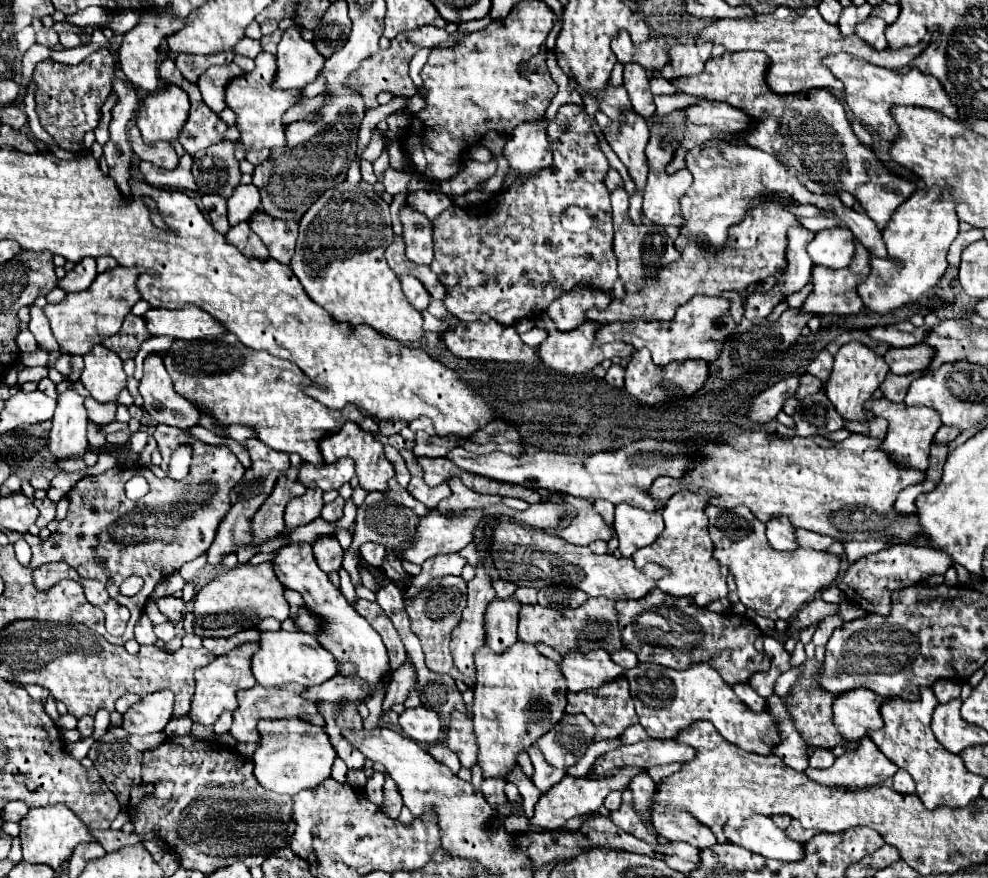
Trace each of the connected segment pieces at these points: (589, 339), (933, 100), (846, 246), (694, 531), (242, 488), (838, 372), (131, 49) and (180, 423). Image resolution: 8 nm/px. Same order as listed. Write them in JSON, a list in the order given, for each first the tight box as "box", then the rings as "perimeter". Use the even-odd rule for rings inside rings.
[{"box":[536,315,612,373],"perimeter":[[[542,315],[536,323],[538,325],[544,325],[548,329],[548,339],[538,347],[538,355],[544,361],[544,365],[550,367],[550,369],[566,371],[566,373],[588,373],[596,365],[600,365],[604,359],[610,359],[612,357],[612,351],[608,351],[602,345],[596,345],[594,343],[594,335],[598,331],[598,323],[586,321],[578,329],[572,329],[572,331],[558,331],[554,327],[554,323],[546,315]]]},{"box":[822,53,958,141],"perimeter":[[[838,53],[838,55],[828,55],[822,61],[842,83],[844,83],[844,93],[846,93],[846,103],[852,109],[854,117],[861,123],[866,123],[870,129],[878,131],[882,139],[892,141],[894,137],[899,135],[899,127],[896,125],[890,114],[890,108],[894,105],[918,105],[918,107],[930,107],[936,109],[940,113],[944,113],[946,117],[958,119],[958,107],[950,101],[948,93],[944,91],[942,83],[932,77],[932,75],[924,75],[918,69],[910,69],[908,73],[896,73],[878,65],[870,65],[868,61],[862,61],[858,57],[850,57],[846,53]]]},{"box":[808,227,854,269],"perimeter":[[[846,227],[818,231],[808,245],[808,255],[816,265],[826,265],[832,269],[846,267],[854,255],[854,235]]]},{"box":[632,491,728,607],"perimeter":[[[706,491],[676,493],[674,497],[670,497],[662,511],[666,523],[664,533],[652,545],[638,549],[632,557],[636,567],[644,567],[646,563],[652,562],[670,569],[670,575],[666,579],[660,579],[658,587],[666,593],[672,593],[674,597],[694,597],[696,605],[702,607],[728,597],[728,569],[718,565],[718,561],[712,557],[714,545],[708,535],[708,517],[704,513],[706,507]]]},{"box":[208,439,290,567],"perimeter":[[[250,439],[248,443],[248,453],[252,457],[252,469],[248,469],[242,477],[242,481],[232,489],[230,499],[232,499],[232,509],[228,511],[228,515],[222,519],[218,533],[216,533],[216,541],[214,545],[208,549],[208,565],[210,567],[218,567],[222,563],[222,559],[230,553],[236,553],[238,547],[244,547],[250,543],[250,517],[254,517],[254,513],[258,511],[258,507],[266,501],[266,497],[272,493],[272,487],[278,479],[278,475],[288,469],[290,461],[286,453],[278,453],[274,449],[266,449],[266,445],[262,445],[262,441],[258,439]]]},{"box":[824,341,888,421],"perimeter":[[[850,341],[846,345],[840,347],[840,351],[836,353],[834,359],[834,369],[830,375],[830,381],[824,385],[828,399],[836,405],[836,411],[844,417],[844,419],[852,419],[852,421],[868,421],[870,413],[866,413],[864,403],[872,397],[872,393],[880,387],[880,383],[884,381],[884,377],[888,375],[888,365],[884,361],[882,355],[876,355],[870,347],[858,343],[858,341]]]},{"box":[118,11,182,91],"perimeter":[[[140,11],[140,19],[136,23],[134,29],[130,29],[126,35],[124,35],[124,41],[118,49],[120,53],[120,65],[122,65],[122,71],[124,75],[142,91],[156,91],[158,85],[160,85],[160,75],[158,75],[158,59],[160,59],[160,43],[174,31],[178,31],[182,27],[180,21],[176,19],[170,19],[166,15],[160,15],[156,11]]]},{"box":[140,355,202,429],"perimeter":[[[148,355],[144,361],[144,377],[140,381],[140,395],[144,397],[144,411],[150,413],[156,423],[166,423],[178,429],[190,429],[190,427],[196,427],[202,417],[200,409],[194,403],[190,403],[188,399],[184,399],[182,395],[174,391],[172,379],[162,363],[162,357],[158,355]]]}]

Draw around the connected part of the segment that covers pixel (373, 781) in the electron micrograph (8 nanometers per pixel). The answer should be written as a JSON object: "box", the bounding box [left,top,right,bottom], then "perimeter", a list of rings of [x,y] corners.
{"box":[364,772,384,807],"perimeter":[[[375,772],[374,775],[367,780],[367,783],[364,787],[364,793],[366,793],[366,797],[368,797],[370,801],[374,801],[374,804],[378,807],[380,807],[384,802],[384,781],[384,776],[379,772]]]}

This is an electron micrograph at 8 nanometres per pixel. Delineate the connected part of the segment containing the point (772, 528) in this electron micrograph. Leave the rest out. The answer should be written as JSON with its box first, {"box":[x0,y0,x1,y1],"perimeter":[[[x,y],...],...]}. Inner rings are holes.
{"box":[766,517,798,551],"perimeter":[[[776,517],[774,521],[766,523],[768,541],[778,551],[792,551],[798,547],[798,543],[794,539],[794,529],[786,527],[786,523],[790,523],[786,517]]]}

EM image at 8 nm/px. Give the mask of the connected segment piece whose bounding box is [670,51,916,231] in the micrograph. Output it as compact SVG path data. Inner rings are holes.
M758 51L724 53L722 57L708 59L702 73L678 77L670 83L682 93L708 101L726 101L738 109L744 109L758 121L746 139L742 139L744 145L758 147L776 157L786 157L786 167L796 173L800 183L804 183L812 193L852 193L882 231L894 209L898 209L898 205L902 205L916 191L916 183L896 177L882 165L870 145L862 145L854 137L842 103L830 91L814 89L808 93L782 97L766 85L768 67L770 59Z

